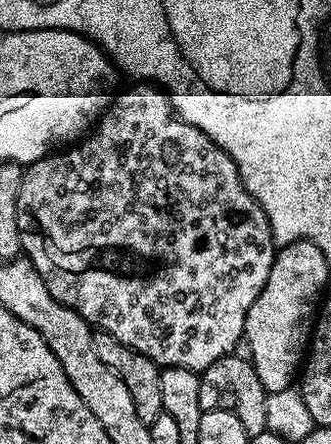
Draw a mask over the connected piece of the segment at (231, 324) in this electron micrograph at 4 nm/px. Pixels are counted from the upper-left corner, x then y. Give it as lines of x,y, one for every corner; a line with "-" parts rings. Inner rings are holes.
133,85
130,91
110,102
105,114
84,138
56,153
44,155
24,168
17,194
17,228
24,258
29,259
39,277
43,277
55,301
79,313
90,327
111,333
115,341
123,341
123,345
143,353
143,357
155,361
158,367
182,367
198,373
230,354
233,346
243,338
247,309
255,305
255,297
259,297
263,285
267,285
275,254
267,213
257,204
255,197
247,193
233,158
215,145
207,133
179,118
169,96
156,85

